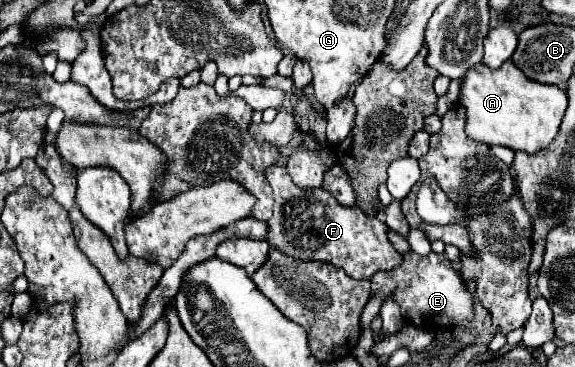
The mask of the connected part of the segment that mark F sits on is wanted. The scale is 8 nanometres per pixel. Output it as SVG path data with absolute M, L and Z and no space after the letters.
M272 165L264 173L268 185L274 191L274 217L268 219L270 225L270 235L266 235L266 241L274 245L278 251L300 259L300 261L324 261L332 263L334 267L344 269L350 277L354 279L370 279L376 271L386 271L402 263L402 255L390 245L386 237L386 225L378 217L366 217L358 205L344 207L340 205L334 195L326 189L298 189L294 181L290 179L286 167L282 165Z

